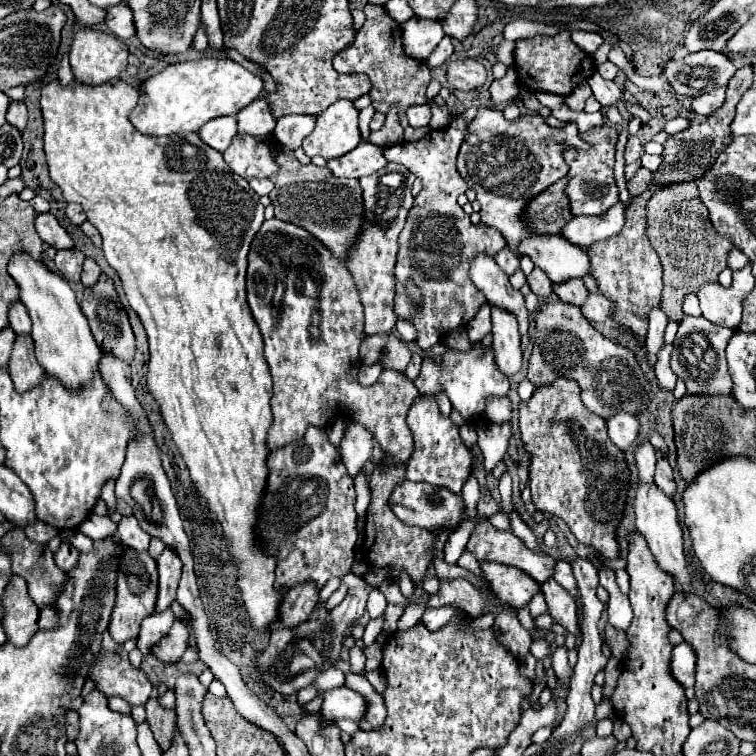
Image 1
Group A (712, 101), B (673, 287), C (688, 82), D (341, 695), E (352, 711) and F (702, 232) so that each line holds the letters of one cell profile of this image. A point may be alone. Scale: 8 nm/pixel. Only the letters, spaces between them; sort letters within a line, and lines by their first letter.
A
B F
C
D E

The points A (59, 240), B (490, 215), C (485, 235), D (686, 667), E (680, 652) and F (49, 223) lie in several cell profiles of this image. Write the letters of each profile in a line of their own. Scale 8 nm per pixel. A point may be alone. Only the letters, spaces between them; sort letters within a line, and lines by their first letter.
A F
B
C
D E

